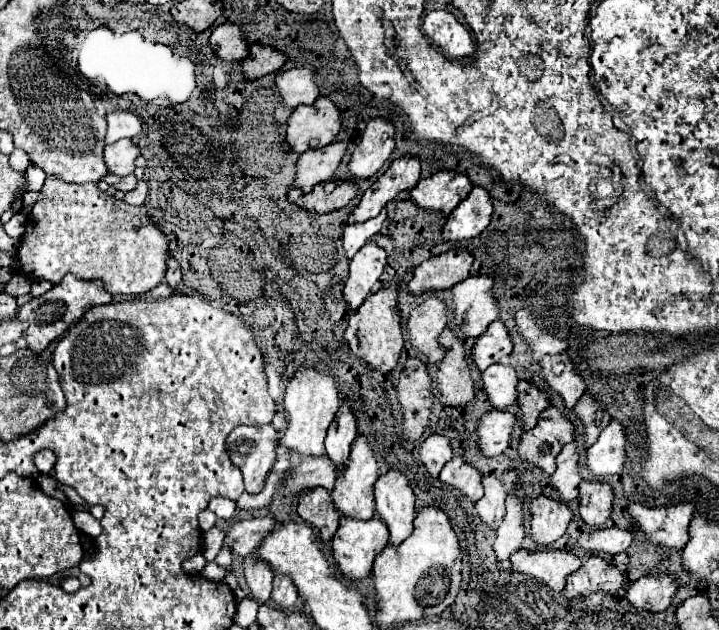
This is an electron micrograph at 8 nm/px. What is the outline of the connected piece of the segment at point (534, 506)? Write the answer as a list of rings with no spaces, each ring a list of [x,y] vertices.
[[[545,495],[533,499],[529,503],[531,511],[531,539],[535,545],[547,547],[557,541],[571,521],[571,511],[565,503],[553,501]]]

